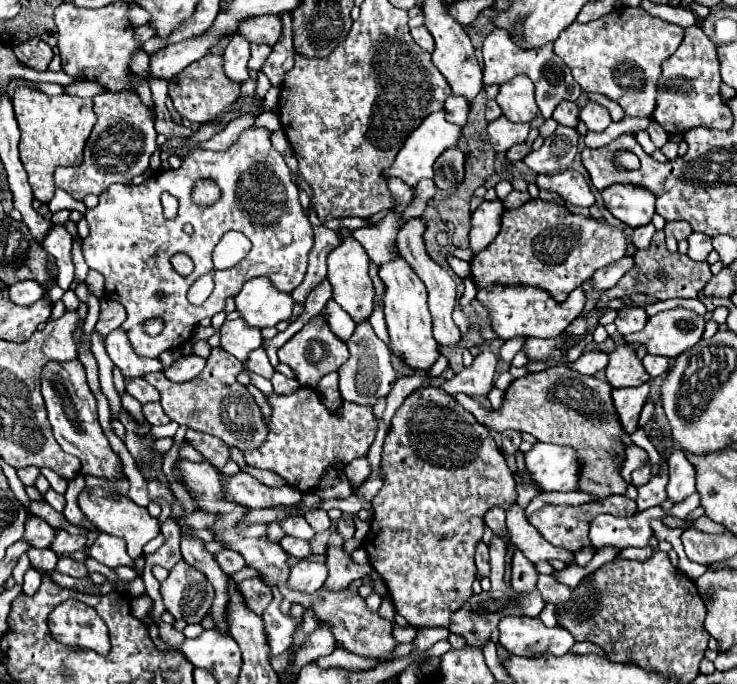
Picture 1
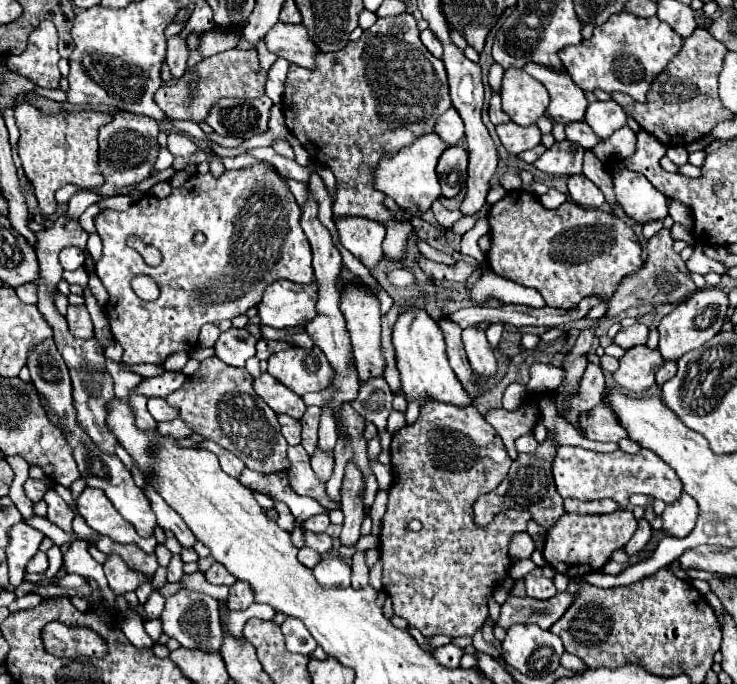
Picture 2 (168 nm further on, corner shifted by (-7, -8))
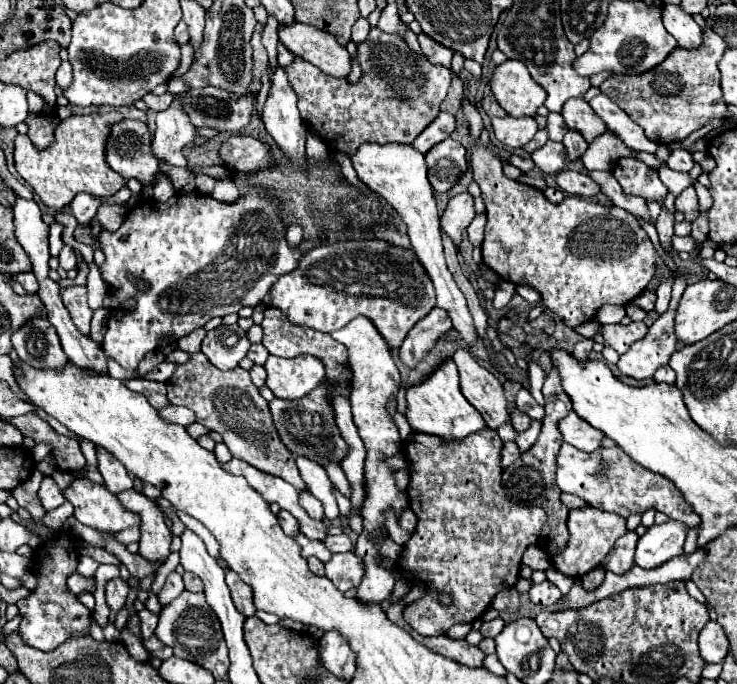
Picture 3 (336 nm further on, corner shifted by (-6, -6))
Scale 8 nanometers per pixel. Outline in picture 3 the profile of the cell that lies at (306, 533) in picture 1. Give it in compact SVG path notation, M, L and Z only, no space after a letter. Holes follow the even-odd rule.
M345 534L327 536L323 542L325 542L325 546L327 546L331 552L351 552L351 550L353 550L353 544L351 544L349 536L345 536Z

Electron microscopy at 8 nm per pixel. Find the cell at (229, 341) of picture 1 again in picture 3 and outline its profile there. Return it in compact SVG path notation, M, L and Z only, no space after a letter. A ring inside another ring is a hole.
M221 324L215 330L207 332L201 344L201 352L219 368L233 370L245 358L251 342L247 332L239 328L239 324Z

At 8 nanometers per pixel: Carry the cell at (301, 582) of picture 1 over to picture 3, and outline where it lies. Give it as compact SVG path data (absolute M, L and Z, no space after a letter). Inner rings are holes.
M353 552L345 554L333 554L331 560L325 564L325 576L341 588L341 592L347 592L349 588L355 588L363 578L363 564Z

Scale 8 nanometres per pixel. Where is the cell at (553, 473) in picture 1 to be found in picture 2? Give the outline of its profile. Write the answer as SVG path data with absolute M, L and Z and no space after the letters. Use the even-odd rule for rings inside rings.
M560 446L552 464L554 482L562 498L580 500L602 500L610 498L618 504L618 510L630 508L632 494L646 494L666 504L674 504L682 494L682 482L666 462L650 454L650 450L640 450L638 454L626 454L622 450L610 454L598 454L592 450L576 446Z

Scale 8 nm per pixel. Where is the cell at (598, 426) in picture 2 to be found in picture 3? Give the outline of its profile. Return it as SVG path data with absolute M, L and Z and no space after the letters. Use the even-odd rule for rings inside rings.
M569 412L569 416L559 422L559 430L563 434L563 442L573 444L575 448L585 452L593 452L601 448L601 442L605 438L603 432L597 432L597 428L585 424L585 420L577 416L577 412Z

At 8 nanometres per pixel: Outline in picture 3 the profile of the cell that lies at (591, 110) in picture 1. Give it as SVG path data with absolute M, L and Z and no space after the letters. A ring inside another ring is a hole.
M599 94L595 98L589 100L591 108L595 110L595 114L607 124L607 128L611 132L615 132L617 136L621 136L627 144L635 144L635 150L643 150L643 152L655 152L657 144L653 140L649 140L643 130L613 102L609 100L609 96Z

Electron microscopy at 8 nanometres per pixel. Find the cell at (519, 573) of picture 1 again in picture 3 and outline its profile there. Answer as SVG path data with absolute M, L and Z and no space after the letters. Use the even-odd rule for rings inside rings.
M545 580L541 584L533 584L529 590L529 596L531 596L531 602L535 602L539 606L553 606L563 594L559 592L559 588L553 582Z

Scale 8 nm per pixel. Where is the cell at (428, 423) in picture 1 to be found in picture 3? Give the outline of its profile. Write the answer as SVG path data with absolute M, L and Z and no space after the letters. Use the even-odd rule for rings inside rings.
M493 428L475 432L473 436L461 440L461 444L441 444L437 436L425 436L421 432L413 432L401 442L401 454L411 466L407 496L409 508L417 516L417 528L403 546L397 568L407 576L409 584L425 588L425 596L407 604L403 612L405 622L423 636L441 636L455 624L475 622L491 606L497 592L515 586L519 580L523 550L539 540L547 514L541 508L513 506L505 500L501 486L501 452L503 442ZM441 594L451 598L449 606L441 604Z

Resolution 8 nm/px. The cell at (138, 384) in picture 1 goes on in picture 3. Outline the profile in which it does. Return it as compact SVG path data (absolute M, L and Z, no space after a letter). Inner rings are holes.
M165 406L165 408L159 408L157 412L163 420L167 420L171 424L187 426L187 424L195 422L195 414L189 408L183 408L183 406Z

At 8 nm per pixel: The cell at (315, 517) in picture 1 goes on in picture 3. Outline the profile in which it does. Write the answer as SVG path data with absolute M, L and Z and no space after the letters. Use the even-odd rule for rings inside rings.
M303 494L301 496L301 504L303 508L307 510L307 514L313 518L313 520L323 520L323 508L321 508L321 502L311 496L311 494Z

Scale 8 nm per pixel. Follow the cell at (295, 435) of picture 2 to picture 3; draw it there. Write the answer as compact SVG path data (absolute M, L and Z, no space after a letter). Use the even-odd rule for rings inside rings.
M297 456L297 466L299 466L299 472L301 472L301 478L309 486L309 492L323 502L325 518L329 518L329 520L339 518L339 508L337 508L335 496L331 494L331 480L327 478L323 466L313 462L313 460L301 458L301 456Z

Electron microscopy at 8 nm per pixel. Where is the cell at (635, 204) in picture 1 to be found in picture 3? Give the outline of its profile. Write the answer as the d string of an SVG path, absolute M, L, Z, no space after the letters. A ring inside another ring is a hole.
M635 158L617 160L613 176L621 184L623 192L629 196L639 196L647 202L663 202L667 196L667 188L659 180L657 170Z

